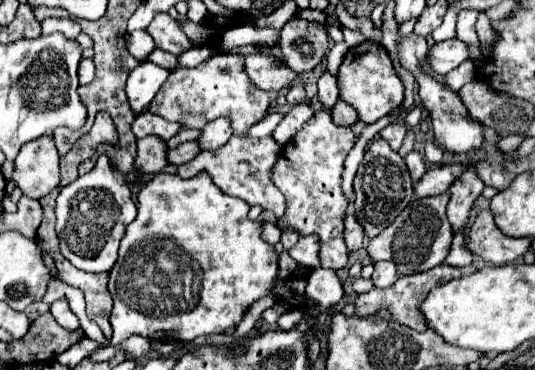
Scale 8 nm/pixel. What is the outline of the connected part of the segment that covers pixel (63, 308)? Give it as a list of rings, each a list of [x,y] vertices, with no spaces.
[[[61,298],[61,300],[57,300],[57,302],[51,304],[51,314],[55,316],[55,320],[59,320],[61,324],[65,324],[67,330],[77,330],[77,328],[79,328],[79,320],[77,320],[77,316],[71,312],[69,302],[67,302],[65,298]]]

